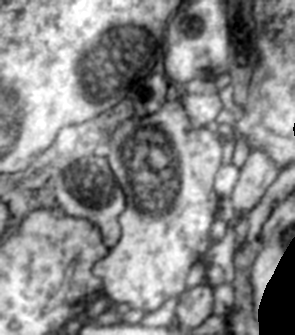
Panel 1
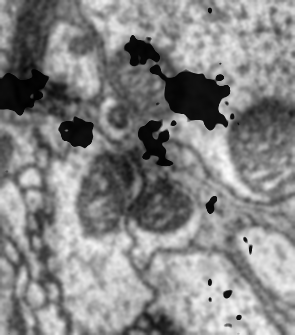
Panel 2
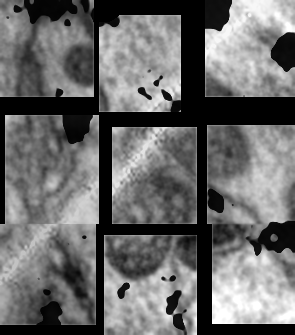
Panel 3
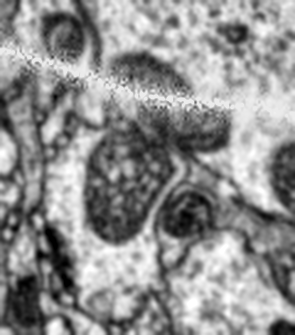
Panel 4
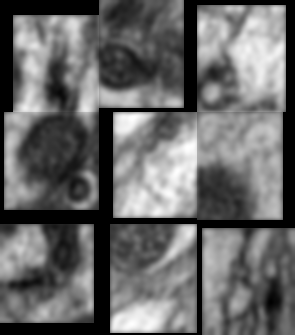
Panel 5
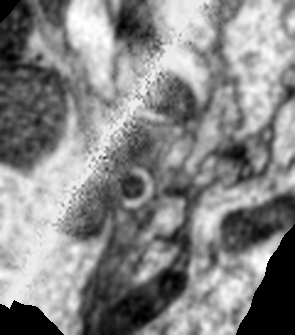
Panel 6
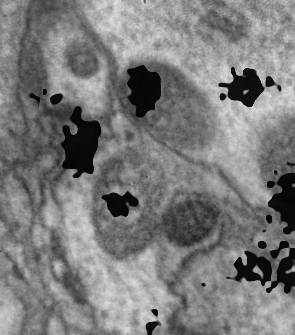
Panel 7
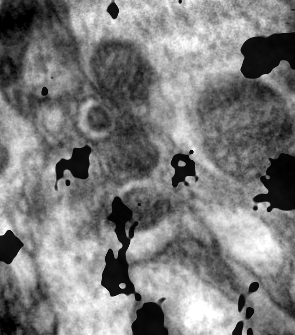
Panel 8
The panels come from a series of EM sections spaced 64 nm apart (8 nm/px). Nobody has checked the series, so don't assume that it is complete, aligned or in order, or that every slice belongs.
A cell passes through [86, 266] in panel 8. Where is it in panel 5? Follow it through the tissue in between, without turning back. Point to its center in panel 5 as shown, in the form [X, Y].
[274, 55]

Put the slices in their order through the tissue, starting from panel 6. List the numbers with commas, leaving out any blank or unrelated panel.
6, 8, 5, 2, 1, 7, 3, 4

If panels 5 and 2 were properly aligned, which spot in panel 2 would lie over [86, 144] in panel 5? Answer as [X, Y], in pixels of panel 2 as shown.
[110, 73]

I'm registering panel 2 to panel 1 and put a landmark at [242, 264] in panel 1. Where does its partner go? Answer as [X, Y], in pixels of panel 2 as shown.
[8, 277]

